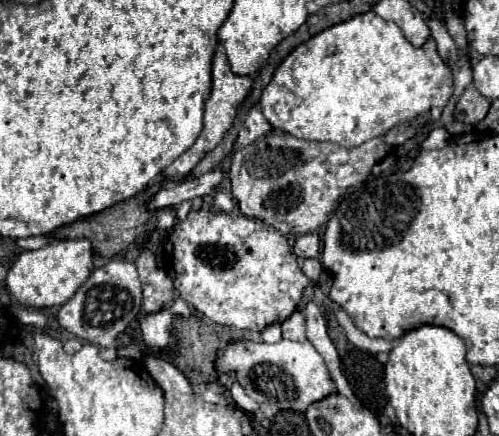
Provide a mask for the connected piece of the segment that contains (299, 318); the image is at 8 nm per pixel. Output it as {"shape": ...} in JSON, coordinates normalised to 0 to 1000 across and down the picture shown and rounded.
{"shape":[[[591,713],[575,736],[563,741],[567,773],[583,782],[603,782],[611,778],[611,722],[603,713]]]}

